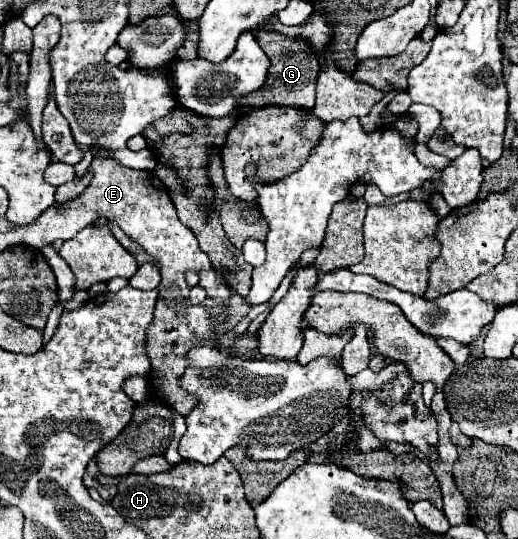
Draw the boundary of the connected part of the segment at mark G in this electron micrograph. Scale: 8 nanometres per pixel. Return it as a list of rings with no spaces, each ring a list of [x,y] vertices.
[[[260,30],[256,34],[256,40],[262,46],[262,50],[266,52],[266,56],[270,58],[268,76],[260,90],[238,98],[238,108],[242,112],[254,110],[254,108],[264,108],[264,106],[290,106],[290,108],[312,110],[314,94],[316,94],[316,78],[320,72],[320,64],[318,64],[314,50],[304,40],[288,38],[284,34],[268,32],[268,30]]]

